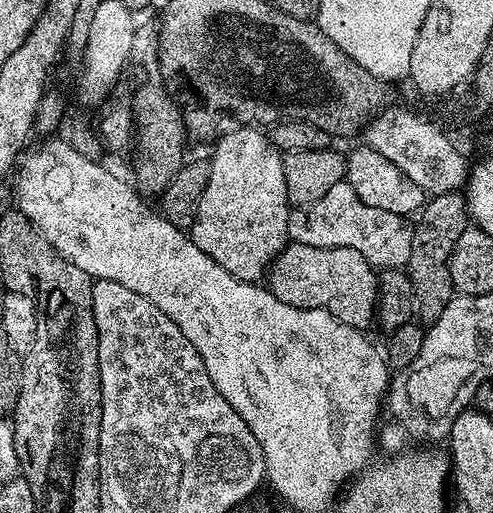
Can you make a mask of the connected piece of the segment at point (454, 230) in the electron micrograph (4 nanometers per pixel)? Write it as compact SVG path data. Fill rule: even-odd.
M446 191L440 195L432 195L424 202L421 210L418 212L417 220L414 224L415 232L413 233L413 253L409 257L405 268L408 275L411 276L411 289L413 292L414 302L417 304L417 315L424 324L434 323L437 317L445 309L445 305L453 297L453 288L451 285L451 254L457 245L457 237L466 231L469 226L469 212L467 209L467 196L459 191Z

